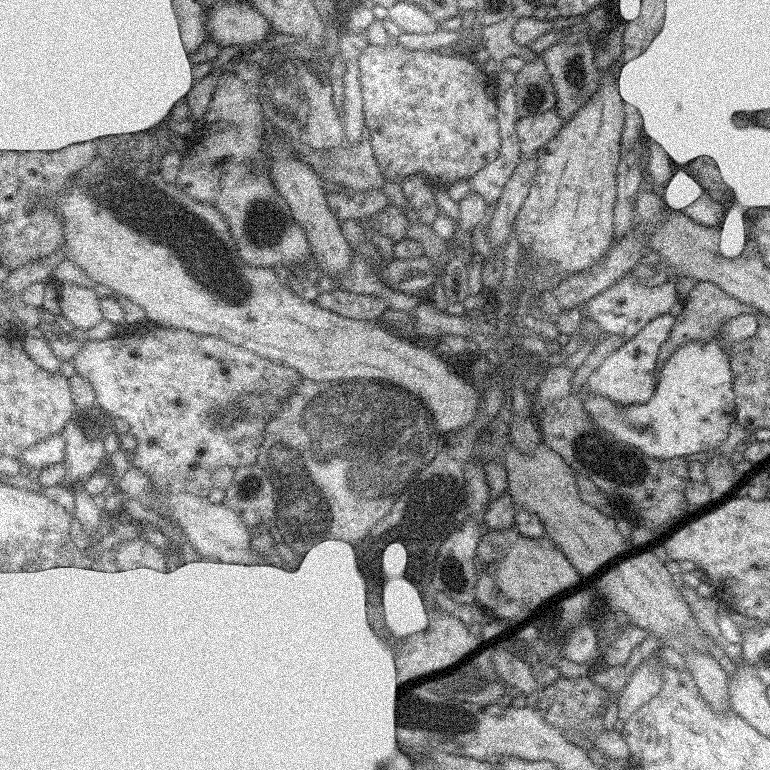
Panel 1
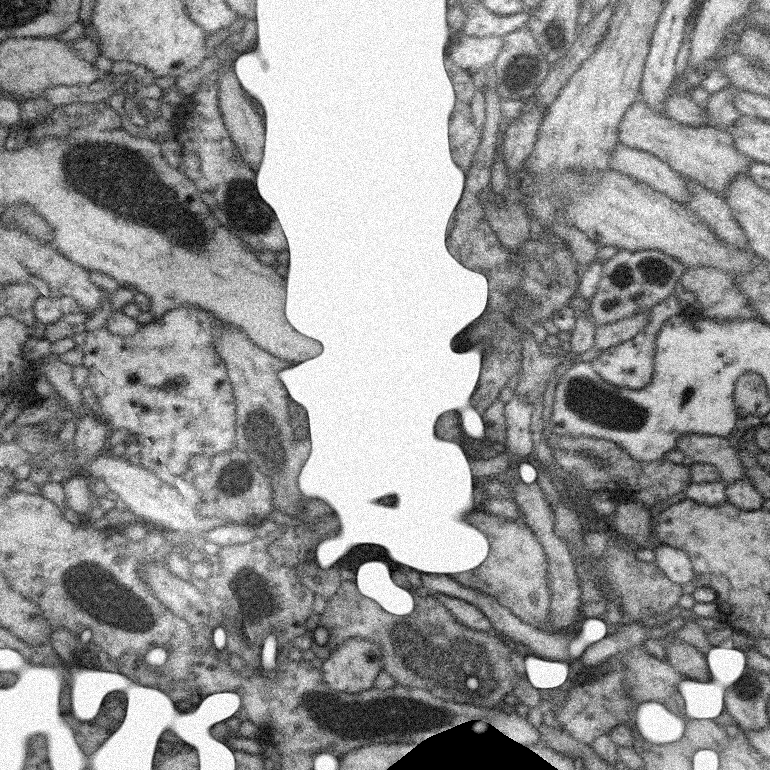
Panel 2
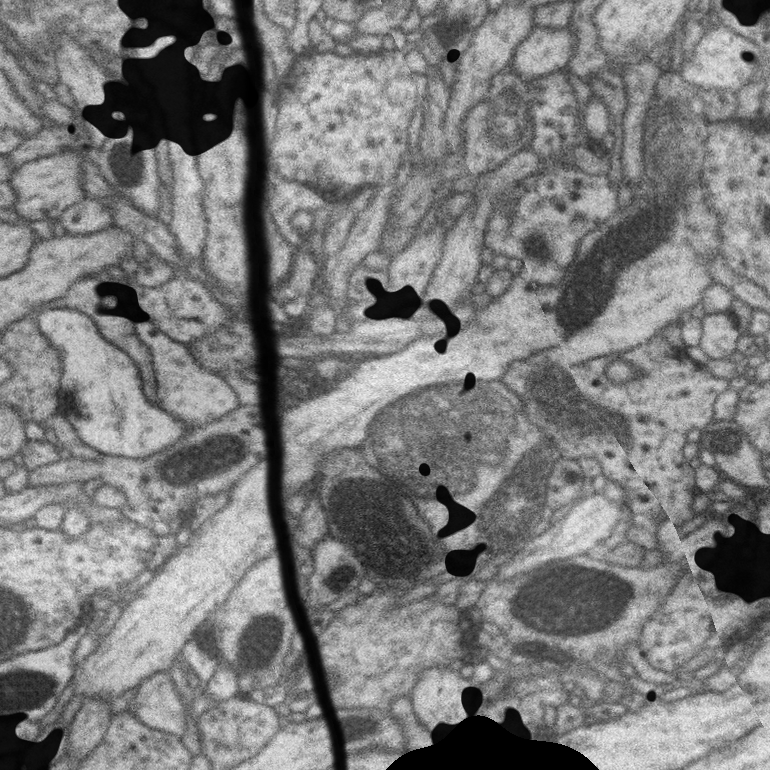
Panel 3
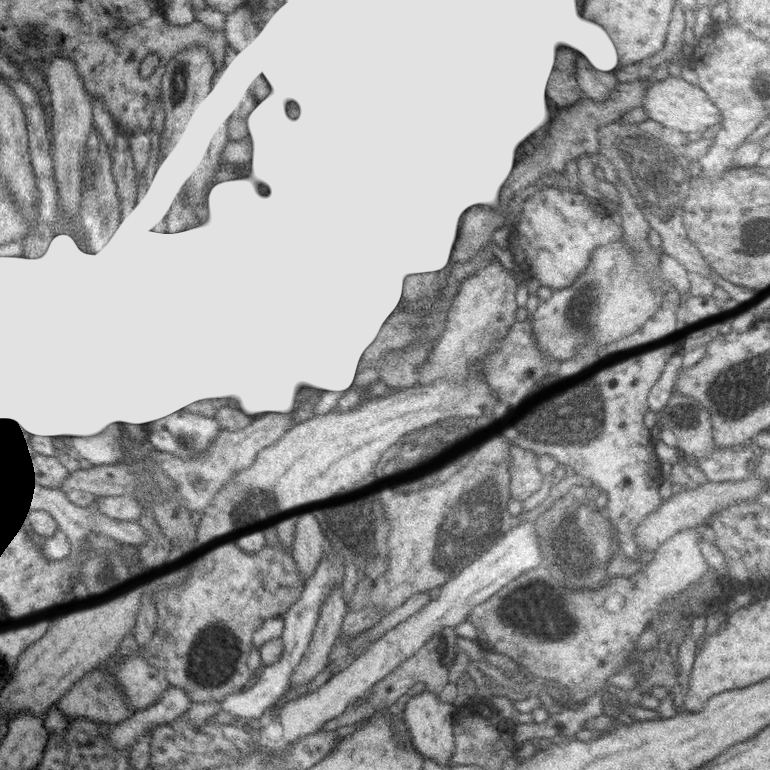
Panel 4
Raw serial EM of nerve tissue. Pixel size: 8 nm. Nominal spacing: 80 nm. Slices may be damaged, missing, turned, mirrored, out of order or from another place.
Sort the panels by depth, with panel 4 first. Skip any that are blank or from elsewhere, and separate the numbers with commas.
4, 3, 1, 2

